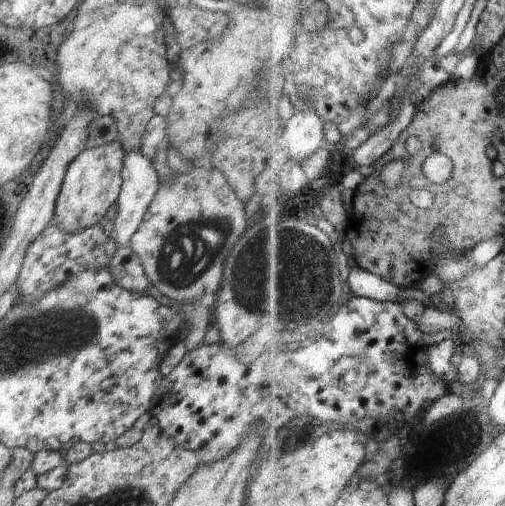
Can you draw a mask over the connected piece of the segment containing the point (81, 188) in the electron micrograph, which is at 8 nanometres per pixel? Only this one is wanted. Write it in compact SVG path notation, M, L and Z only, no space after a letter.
M110 143L95 148L86 148L67 167L56 203L54 219L56 227L73 234L98 224L110 205L117 202L123 182L121 171L124 147Z

